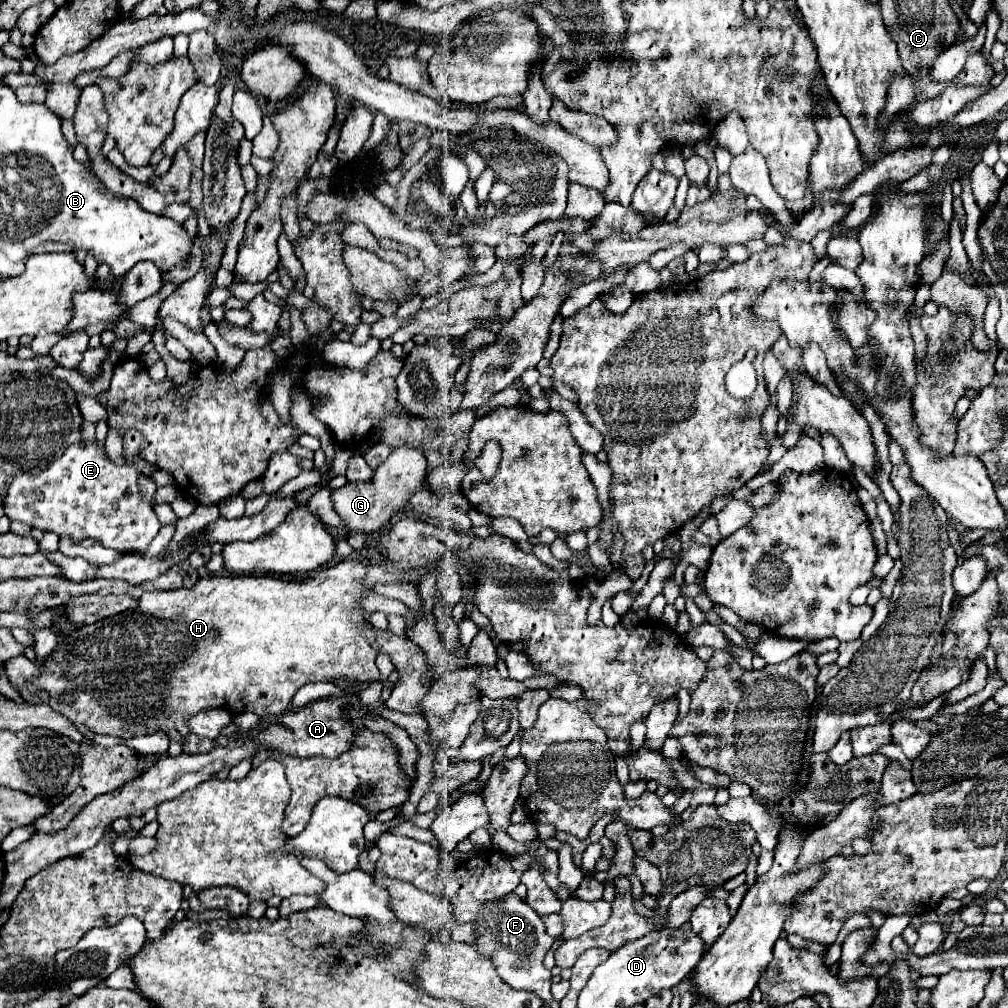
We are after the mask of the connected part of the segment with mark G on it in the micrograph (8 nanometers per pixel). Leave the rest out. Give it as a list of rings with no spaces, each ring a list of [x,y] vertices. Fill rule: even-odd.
[[[398,446],[388,456],[388,460],[376,468],[374,478],[370,482],[346,482],[346,486],[334,490],[332,492],[334,510],[344,520],[344,524],[352,530],[360,530],[366,534],[380,530],[390,522],[390,518],[398,510],[402,510],[408,504],[412,494],[424,488],[426,472],[428,472],[428,464],[418,448]]]

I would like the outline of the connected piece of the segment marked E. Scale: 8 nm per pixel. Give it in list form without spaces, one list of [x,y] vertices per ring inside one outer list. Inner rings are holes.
[[[98,438],[86,442],[80,440],[66,448],[66,452],[48,464],[46,470],[40,474],[36,472],[22,472],[16,474],[8,486],[8,494],[4,498],[4,512],[10,520],[18,520],[38,528],[42,532],[56,532],[58,536],[70,536],[72,540],[80,542],[84,538],[92,538],[102,542],[106,548],[124,552],[140,552],[154,540],[160,530],[160,520],[154,514],[152,506],[144,502],[144,496],[138,488],[138,470],[130,464],[116,464],[108,458],[106,446],[100,444]]]

